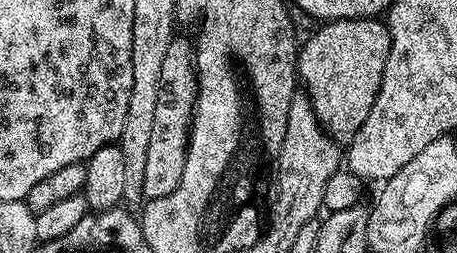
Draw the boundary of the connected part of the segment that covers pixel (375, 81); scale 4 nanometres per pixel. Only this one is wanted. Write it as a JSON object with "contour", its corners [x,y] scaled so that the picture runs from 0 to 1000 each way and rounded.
{"contour":[[[827,71],[724,79],[659,162],[650,312],[659,344],[670,344],[665,375],[678,391],[700,498],[733,561],[761,561],[796,498],[796,466],[805,466],[805,435],[836,336],[851,194],[853,126]]]}

